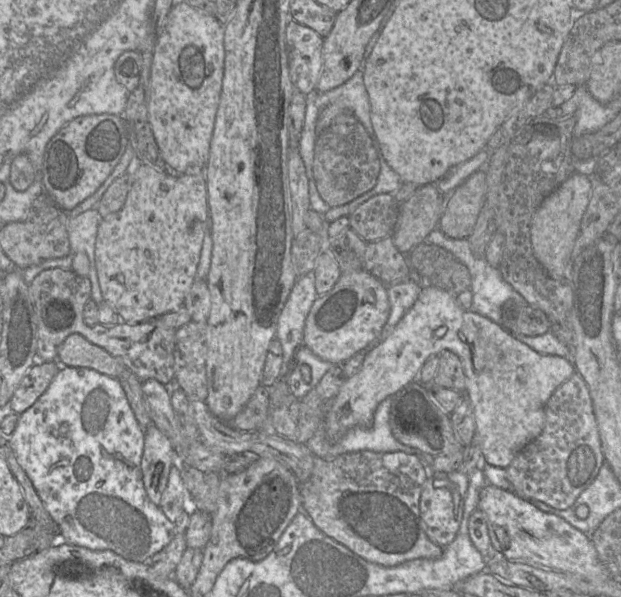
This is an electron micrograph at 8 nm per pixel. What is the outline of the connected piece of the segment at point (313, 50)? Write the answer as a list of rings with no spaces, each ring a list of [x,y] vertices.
[[[291,20],[286,27],[289,74],[293,85],[305,95],[316,90],[322,70],[324,38],[315,30]]]

